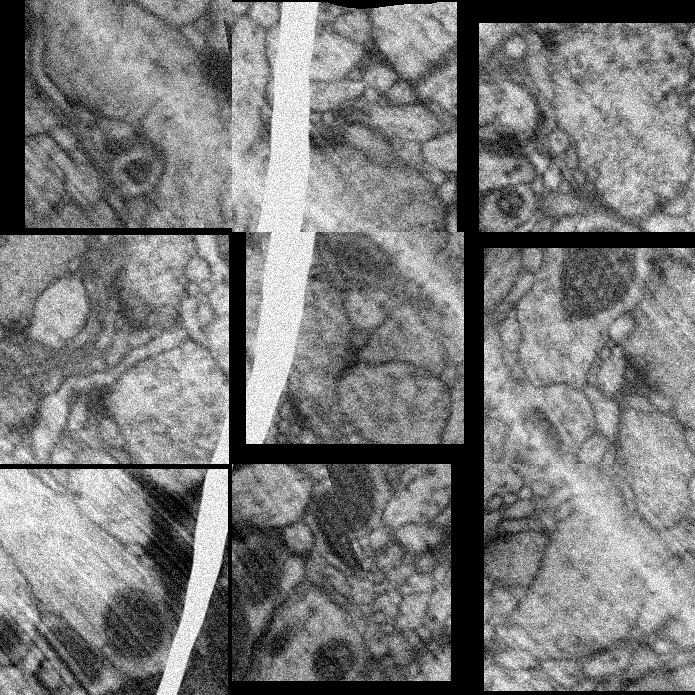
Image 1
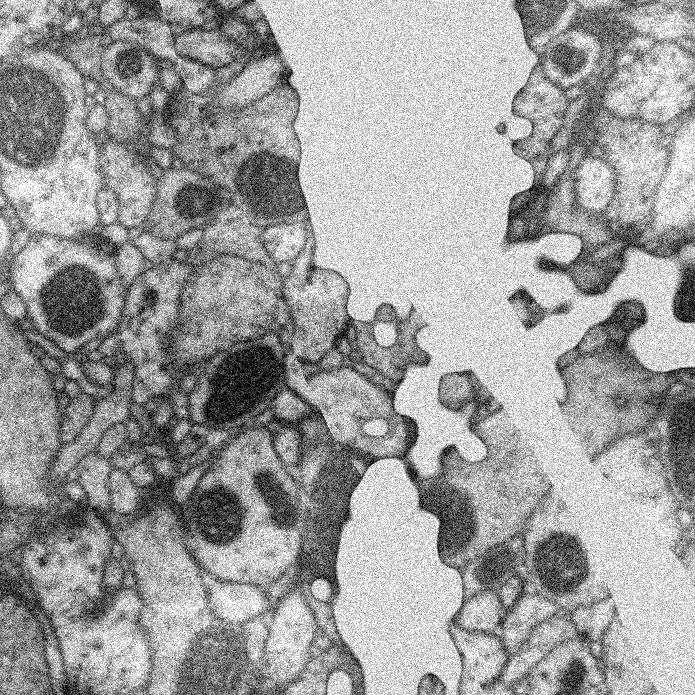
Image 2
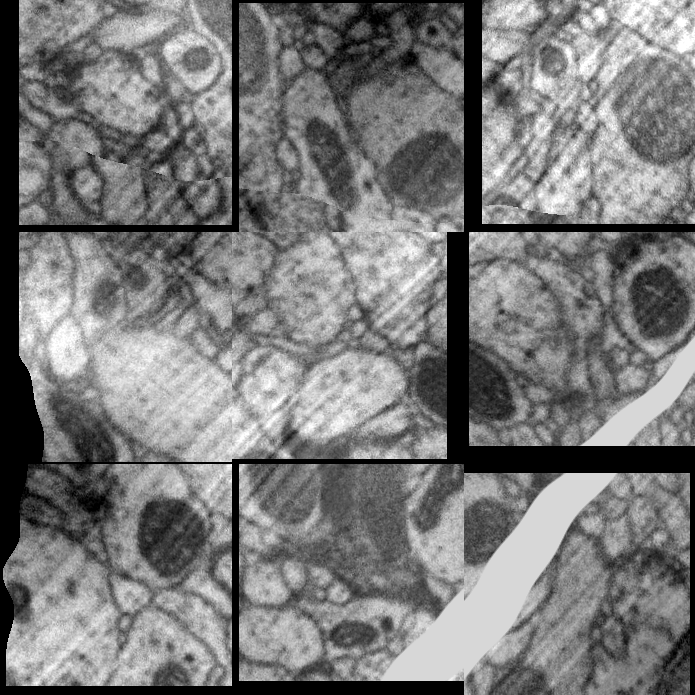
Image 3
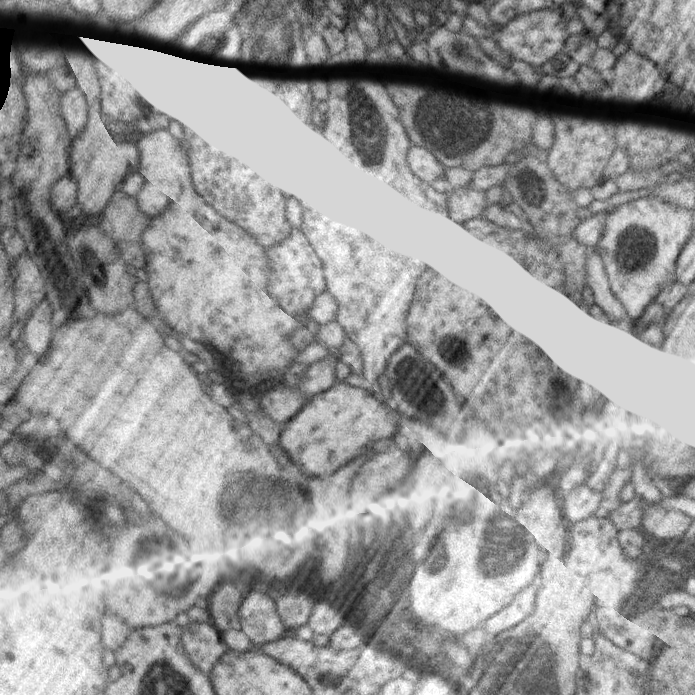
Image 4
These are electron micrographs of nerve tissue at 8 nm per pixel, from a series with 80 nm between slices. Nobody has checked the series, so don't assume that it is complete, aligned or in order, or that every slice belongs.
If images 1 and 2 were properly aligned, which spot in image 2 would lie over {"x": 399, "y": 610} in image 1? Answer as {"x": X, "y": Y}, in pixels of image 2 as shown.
{"x": 142, "y": 498}

